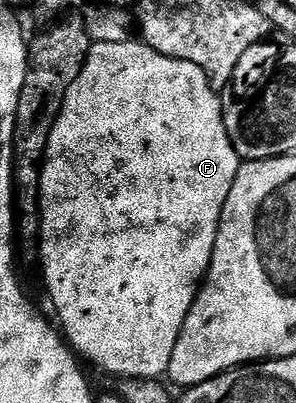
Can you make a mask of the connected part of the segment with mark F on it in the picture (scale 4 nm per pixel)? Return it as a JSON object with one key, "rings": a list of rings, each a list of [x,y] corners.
{"rings":[[[137,39],[123,43],[96,43],[89,50],[89,58],[79,79],[71,83],[51,131],[39,190],[39,234],[45,285],[57,308],[56,320],[63,326],[70,346],[82,358],[90,357],[103,372],[114,373],[117,379],[161,379],[168,374],[179,331],[183,331],[183,323],[209,271],[223,207],[227,203],[227,195],[231,195],[235,175],[243,164],[225,126],[223,101],[217,97],[220,96],[213,88],[213,82],[199,67],[195,67],[195,63],[171,59]]]}

